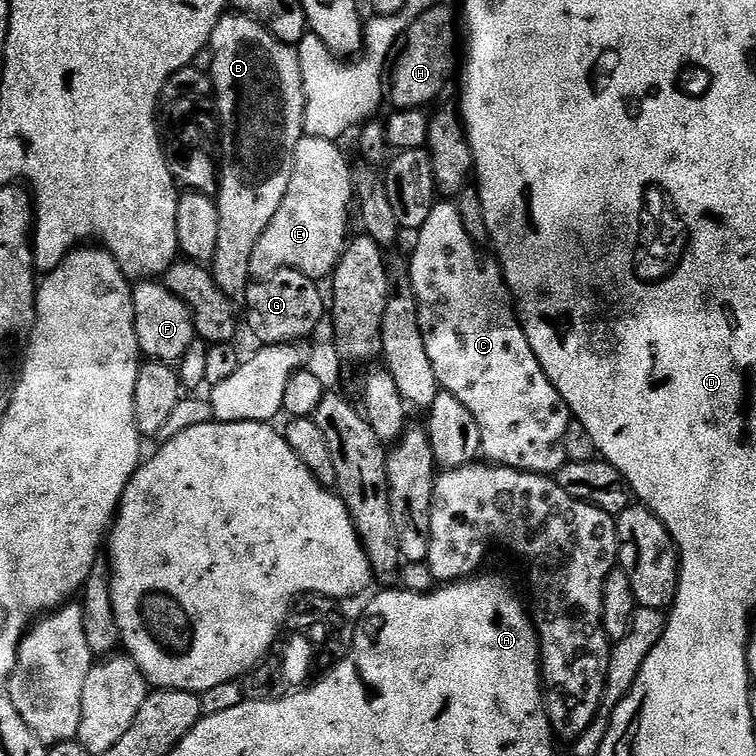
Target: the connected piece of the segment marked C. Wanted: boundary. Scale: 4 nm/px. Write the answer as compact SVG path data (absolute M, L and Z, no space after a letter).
M452 202L436 203L415 236L408 273L418 302L422 342L426 342L434 378L438 378L443 391L454 394L454 398L474 414L474 422L480 427L480 450L485 461L517 468L519 472L552 476L566 462L563 438L570 413L562 394L554 390L550 378L546 378L546 370L542 370L538 358L534 358L534 350L530 350L499 263L492 258L487 260L478 245L470 242L470 234L462 227L462 218L458 218Z

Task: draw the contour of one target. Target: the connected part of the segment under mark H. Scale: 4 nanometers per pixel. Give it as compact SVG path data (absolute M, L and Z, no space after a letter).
M438 5L422 14L409 26L401 42L395 51L389 72L386 94L388 102L391 102L395 111L404 111L406 109L423 109L430 103L444 88L452 64L454 62L454 42L456 40L456 26L454 24L453 14L446 8L447 5Z

